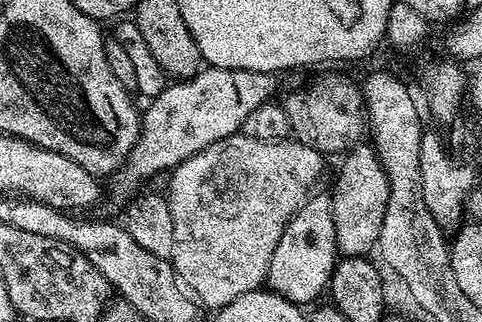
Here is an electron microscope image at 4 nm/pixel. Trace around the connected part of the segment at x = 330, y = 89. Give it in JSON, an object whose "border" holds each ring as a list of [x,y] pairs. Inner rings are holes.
{"border":[[[324,74],[305,90],[296,90],[282,98],[286,116],[290,116],[291,137],[325,156],[343,156],[361,145],[366,134],[366,107],[362,90],[344,74]]]}

